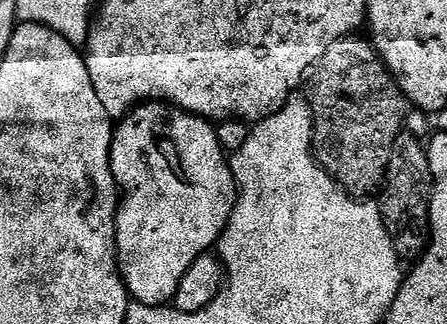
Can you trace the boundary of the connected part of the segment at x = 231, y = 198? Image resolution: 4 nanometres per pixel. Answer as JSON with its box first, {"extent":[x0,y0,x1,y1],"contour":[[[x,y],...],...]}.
{"extent":[110,101,239,306],"contour":[[[145,101],[115,125],[110,149],[110,167],[120,191],[116,244],[118,270],[133,301],[145,306],[173,303],[184,272],[200,255],[213,251],[238,203],[239,186],[234,183],[230,158],[222,149],[218,131],[207,119],[171,106],[169,102]]]}

